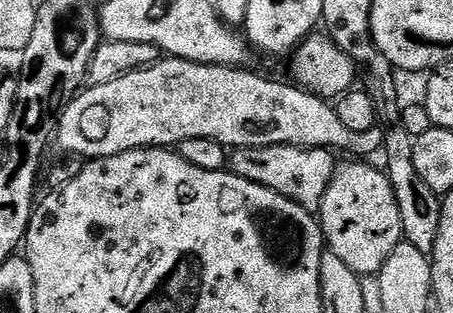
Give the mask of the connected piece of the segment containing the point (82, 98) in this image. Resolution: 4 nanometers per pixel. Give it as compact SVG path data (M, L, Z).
M166 56L151 67L131 71L111 83L89 85L73 98L63 111L57 125L56 144L61 144L65 155L77 159L110 157L132 149L150 147L177 147L187 139L215 139L221 145L243 147L271 147L295 145L301 149L345 149L351 157L369 159L384 150L386 128L376 125L367 131L352 131L339 119L336 108L324 98L296 84L284 85L281 81L268 81L257 73L248 73L245 67L232 65L200 65L181 57Z

